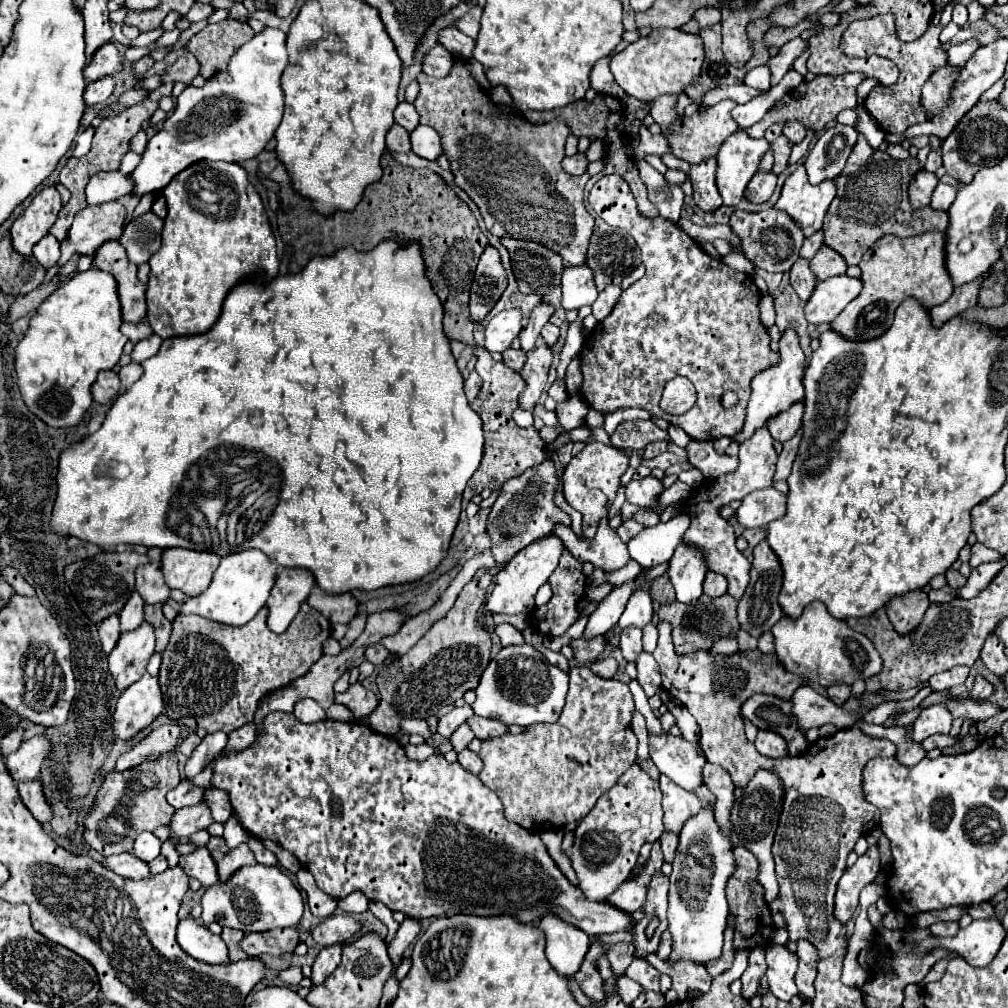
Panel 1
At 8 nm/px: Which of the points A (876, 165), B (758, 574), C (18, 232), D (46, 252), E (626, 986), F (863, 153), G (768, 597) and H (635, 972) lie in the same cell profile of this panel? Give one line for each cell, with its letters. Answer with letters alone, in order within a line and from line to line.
A
B G
C
D
E
F
H

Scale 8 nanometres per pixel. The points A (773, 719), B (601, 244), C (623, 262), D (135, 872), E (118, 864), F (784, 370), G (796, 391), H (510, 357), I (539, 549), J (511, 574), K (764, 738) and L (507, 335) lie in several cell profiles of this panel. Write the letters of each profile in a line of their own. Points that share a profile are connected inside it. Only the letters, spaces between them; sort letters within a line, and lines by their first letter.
A
B C
D E
F G
H
I J
K
L

